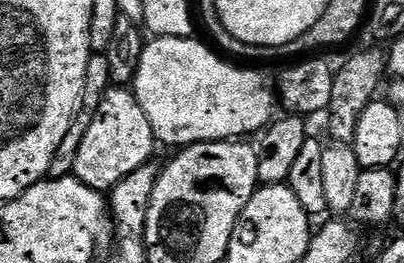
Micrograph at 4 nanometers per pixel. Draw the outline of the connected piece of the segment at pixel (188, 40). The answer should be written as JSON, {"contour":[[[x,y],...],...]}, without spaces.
{"contour":[[[155,36],[150,40],[145,42],[140,55],[140,67],[134,76],[132,88],[140,107],[144,107],[144,115],[148,115],[148,123],[152,123],[155,138],[161,144],[163,141],[166,145],[185,147],[198,145],[201,141],[246,139],[249,138],[249,133],[257,134],[270,124],[275,116],[276,93],[275,90],[274,93],[270,90],[269,83],[254,70],[257,68],[243,67],[219,55],[209,44],[206,46],[194,41],[193,36]]]}

